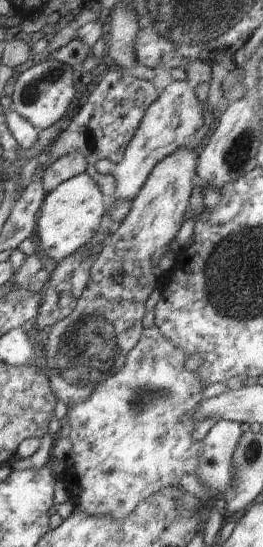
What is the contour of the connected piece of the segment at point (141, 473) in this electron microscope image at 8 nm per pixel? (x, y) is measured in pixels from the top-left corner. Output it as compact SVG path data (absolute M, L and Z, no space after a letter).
M151 326L148 329L142 331L142 335L136 342L136 345L127 353L127 359L124 367L117 373L111 376L105 376L102 380L96 381L92 387L92 395L83 403L74 407L71 407L67 411L67 418L70 420L70 441L72 441L72 449L69 453L69 457L64 460L63 463L63 482L67 489L67 493L70 495L70 499L74 502L74 505L78 510L86 512L92 515L109 515L112 516L118 523L123 522L125 517L133 512L139 501L146 499L149 495L160 492L162 487L176 487L184 493L190 493L190 482L193 478L195 470L199 466L199 454L203 446L202 440L192 439L192 429L194 429L195 417L193 412L195 407L202 403L205 398L202 394L202 389L206 387L207 383L199 380L198 374L186 370L184 366L188 359L186 355L179 347L176 347L167 337L162 335L162 332L158 327Z

